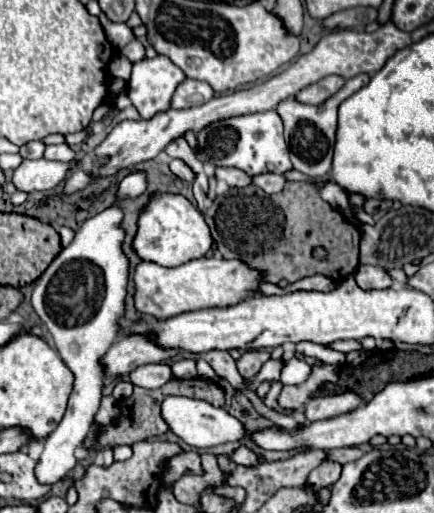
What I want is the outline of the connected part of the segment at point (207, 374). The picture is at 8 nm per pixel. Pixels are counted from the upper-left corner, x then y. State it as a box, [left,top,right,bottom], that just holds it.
[196,358,218,382]

